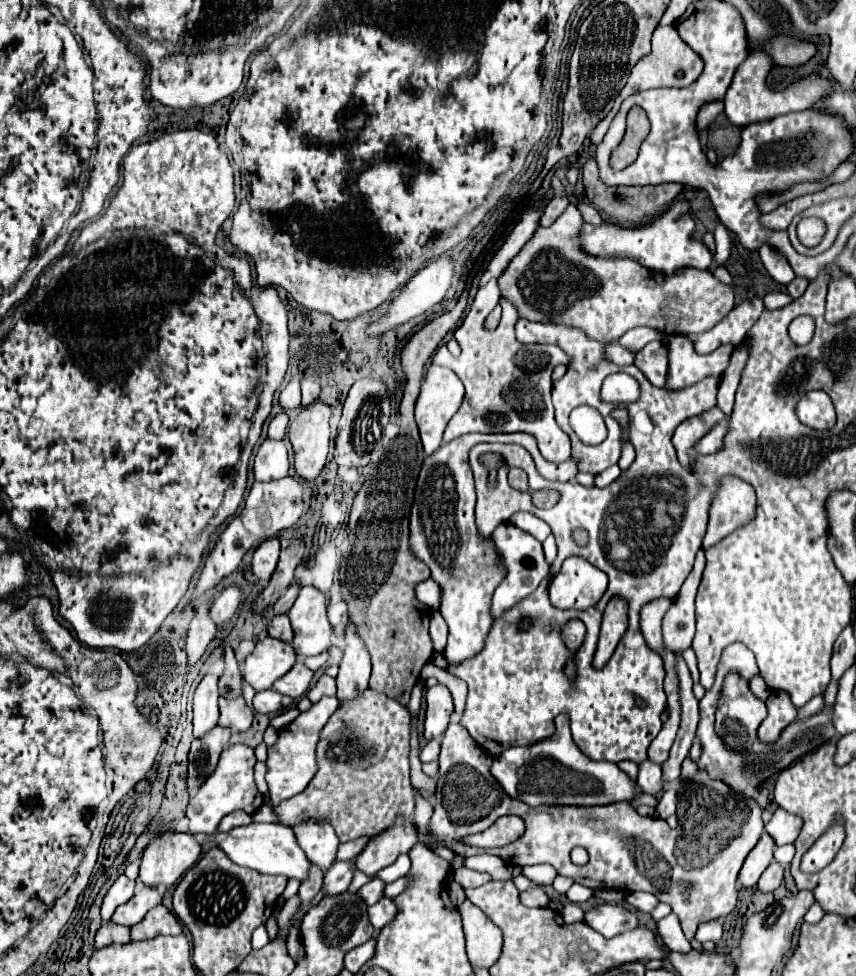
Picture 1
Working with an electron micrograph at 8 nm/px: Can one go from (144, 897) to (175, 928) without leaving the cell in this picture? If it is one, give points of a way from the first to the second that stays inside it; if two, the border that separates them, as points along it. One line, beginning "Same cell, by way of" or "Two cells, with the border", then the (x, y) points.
Two cells, with the border (131, 927), (141, 922), (149, 910), (161, 904)

